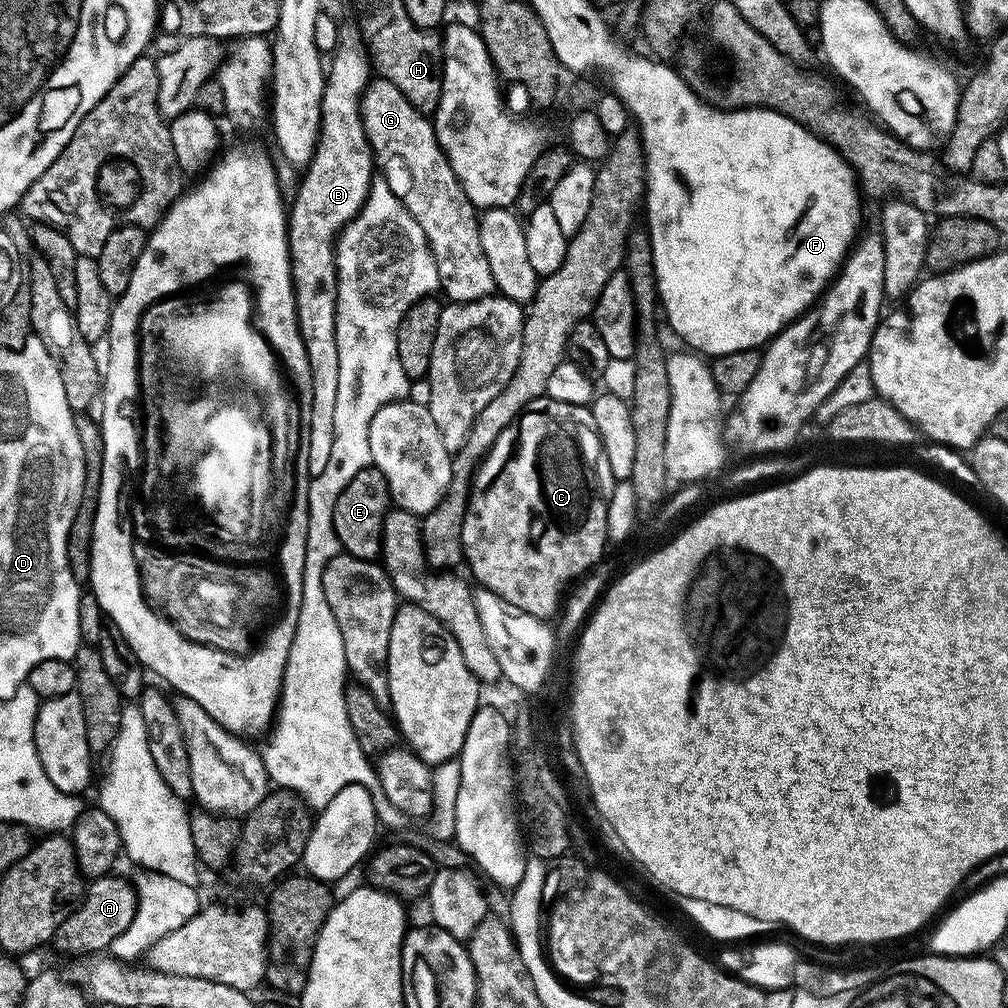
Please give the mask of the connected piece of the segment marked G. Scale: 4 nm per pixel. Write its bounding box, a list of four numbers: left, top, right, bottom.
[360,78,496,304]

